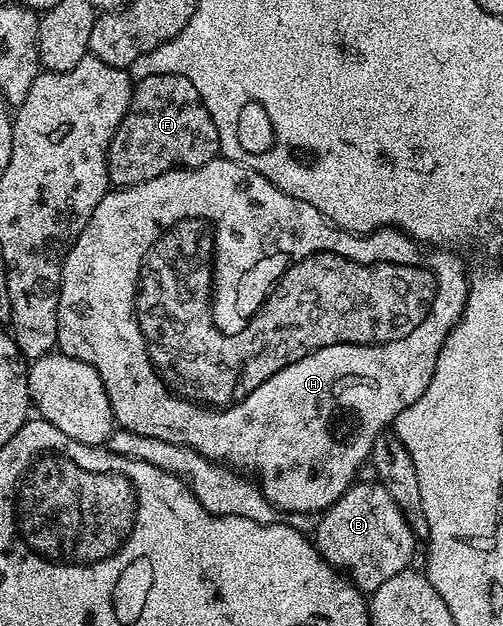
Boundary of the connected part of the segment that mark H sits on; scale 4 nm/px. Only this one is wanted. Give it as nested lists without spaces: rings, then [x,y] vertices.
[[[218,157],[207,161],[201,167],[177,167],[173,171],[163,173],[159,177],[151,177],[151,181],[143,181],[139,185],[130,187],[119,187],[106,191],[105,196],[95,205],[83,233],[79,233],[77,240],[73,242],[73,248],[67,253],[65,264],[61,270],[61,292],[59,293],[59,325],[57,326],[57,347],[59,351],[69,358],[77,358],[89,366],[93,366],[102,378],[103,388],[110,399],[110,407],[113,410],[113,418],[118,428],[133,433],[143,433],[143,437],[159,437],[159,441],[171,441],[201,452],[210,461],[227,461],[228,466],[234,469],[246,469],[248,474],[259,480],[259,486],[265,493],[267,502],[273,504],[274,508],[285,511],[298,511],[305,515],[308,511],[324,512],[347,489],[353,486],[358,478],[357,470],[370,462],[373,454],[373,442],[375,437],[386,430],[431,385],[431,377],[435,373],[435,361],[443,349],[443,341],[451,333],[451,329],[461,319],[465,312],[465,302],[469,296],[470,276],[465,275],[465,263],[457,255],[452,255],[449,249],[423,249],[422,244],[413,239],[404,231],[396,229],[382,229],[370,231],[367,235],[354,235],[352,231],[343,231],[340,227],[333,226],[324,215],[319,213],[307,201],[299,201],[283,189],[279,189],[267,177],[263,177],[255,169],[245,167],[242,163],[236,163],[224,157]]]

